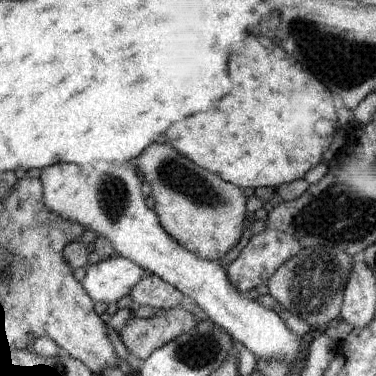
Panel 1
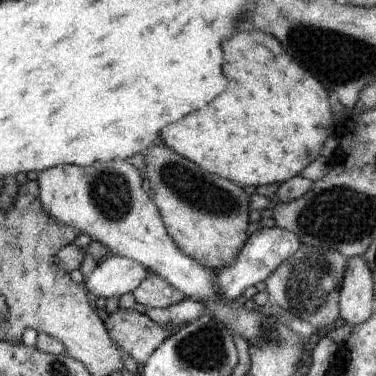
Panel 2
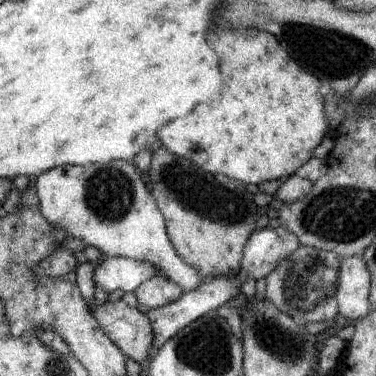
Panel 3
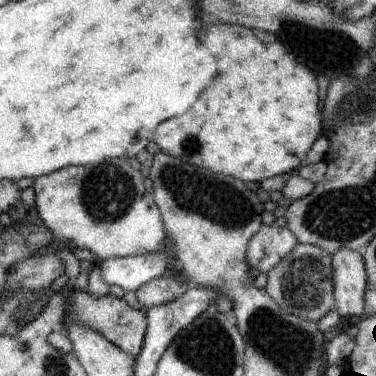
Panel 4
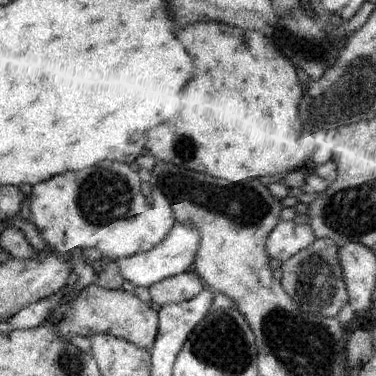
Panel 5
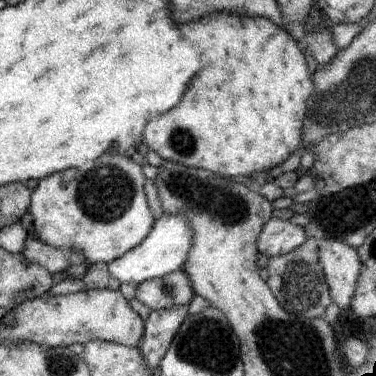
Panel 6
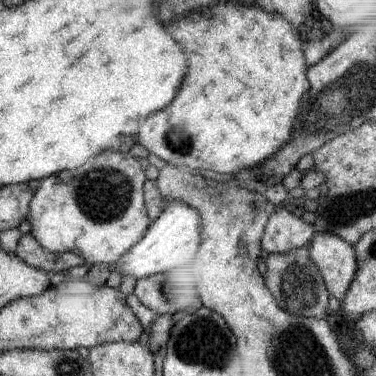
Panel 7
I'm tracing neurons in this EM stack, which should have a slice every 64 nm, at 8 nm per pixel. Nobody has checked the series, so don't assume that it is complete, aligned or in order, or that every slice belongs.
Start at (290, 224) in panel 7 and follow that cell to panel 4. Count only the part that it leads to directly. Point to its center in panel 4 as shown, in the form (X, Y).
(270, 245)

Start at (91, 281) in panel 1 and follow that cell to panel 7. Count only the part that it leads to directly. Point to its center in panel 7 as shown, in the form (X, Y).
(173, 242)

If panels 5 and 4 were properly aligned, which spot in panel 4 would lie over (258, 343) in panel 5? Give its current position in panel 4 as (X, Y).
(244, 345)

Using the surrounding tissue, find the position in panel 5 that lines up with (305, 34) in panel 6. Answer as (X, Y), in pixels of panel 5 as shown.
(291, 36)

